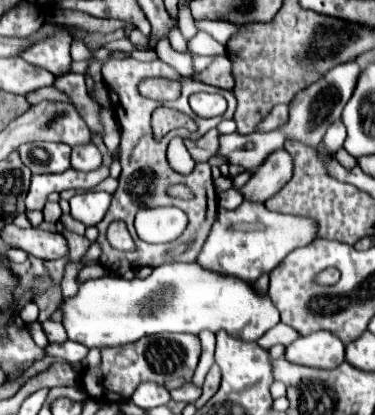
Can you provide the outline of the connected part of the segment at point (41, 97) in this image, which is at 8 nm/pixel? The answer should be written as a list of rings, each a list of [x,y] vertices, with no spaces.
[[[42,87],[34,93],[28,93],[26,97],[30,97],[30,101],[34,103],[40,103],[40,101],[64,101],[64,103],[70,103],[70,97],[62,91],[58,91],[56,87]]]

